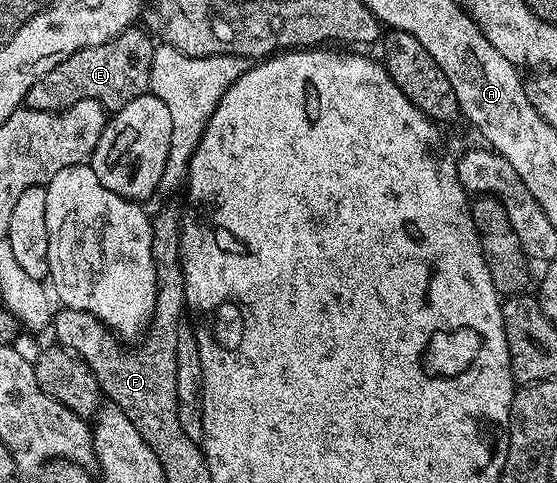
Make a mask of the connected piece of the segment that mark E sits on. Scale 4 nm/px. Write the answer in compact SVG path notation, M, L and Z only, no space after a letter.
M131 27L110 41L76 51L76 55L68 55L64 63L52 67L48 75L41 77L30 88L24 102L25 108L60 113L80 103L80 99L96 99L107 111L123 109L132 103L132 99L144 95L150 87L156 41L147 33L141 33L138 27Z

